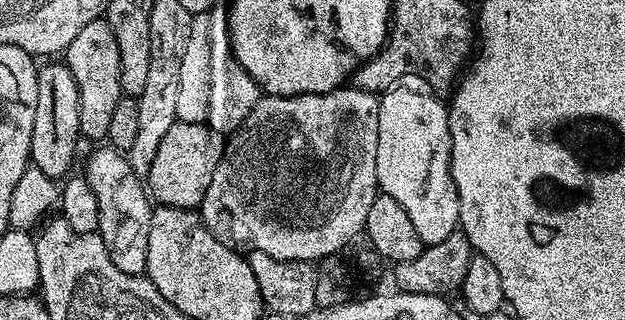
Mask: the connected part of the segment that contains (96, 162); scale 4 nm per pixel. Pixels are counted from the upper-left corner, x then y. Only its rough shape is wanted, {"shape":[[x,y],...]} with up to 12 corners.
{"shape":[[103,147],[84,176],[112,263],[142,275],[152,201],[125,152]]}

